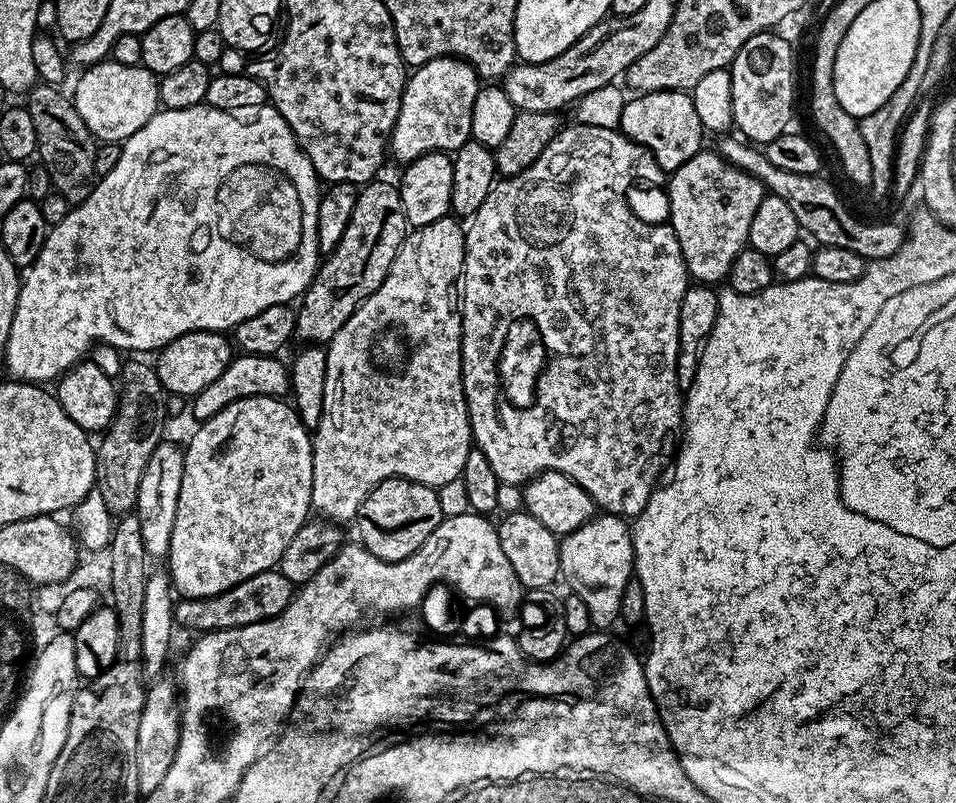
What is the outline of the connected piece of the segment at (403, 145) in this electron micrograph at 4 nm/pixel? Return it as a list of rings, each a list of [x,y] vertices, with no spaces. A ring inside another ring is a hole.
[[[443,56],[423,65],[413,75],[412,89],[400,103],[398,122],[390,137],[394,157],[411,162],[427,152],[455,153],[470,139],[470,110],[482,87],[482,69],[471,56]]]

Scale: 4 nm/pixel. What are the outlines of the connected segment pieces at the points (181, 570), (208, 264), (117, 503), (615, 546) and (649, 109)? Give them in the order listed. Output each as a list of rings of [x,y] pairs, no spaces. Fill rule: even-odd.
[[[242,398],[199,427],[183,449],[184,473],[166,557],[173,589],[190,599],[222,594],[256,574],[275,569],[290,538],[308,523],[312,508],[312,436],[287,399]]]
[[[203,103],[186,110],[164,108],[156,111],[154,118],[150,118],[150,122],[146,122],[146,126],[142,126],[142,130],[138,130],[129,140],[123,141],[120,157],[114,165],[114,170],[110,170],[110,174],[99,177],[95,181],[95,188],[86,200],[68,210],[70,212],[66,213],[57,224],[55,221],[51,225],[38,258],[32,267],[23,273],[18,302],[14,310],[6,350],[2,353],[2,360],[8,363],[8,368],[12,371],[11,375],[21,382],[48,382],[44,380],[56,382],[69,368],[85,359],[89,355],[90,346],[95,344],[109,344],[125,353],[130,352],[128,354],[144,354],[140,352],[152,354],[165,348],[167,344],[174,342],[174,338],[178,338],[182,334],[191,332],[227,333],[229,330],[237,328],[242,322],[246,322],[246,318],[254,318],[254,314],[262,314],[262,310],[266,310],[266,306],[291,305],[297,298],[303,297],[306,289],[312,285],[312,280],[316,277],[316,269],[322,260],[316,233],[318,230],[318,202],[321,195],[322,188],[318,183],[316,172],[312,169],[311,162],[308,161],[308,156],[300,149],[296,135],[290,130],[286,118],[282,118],[282,114],[278,114],[276,108],[271,106],[254,108],[240,115],[210,108],[207,103]],[[252,144],[272,144],[272,148],[252,148]],[[264,152],[272,152],[272,160],[276,160],[276,164],[280,164],[280,168],[284,168],[284,172],[288,172],[288,176],[292,176],[292,180],[296,180],[296,188],[300,188],[300,200],[304,200],[304,216],[312,216],[312,220],[308,220],[308,228],[304,228],[304,232],[308,232],[308,236],[304,236],[304,244],[300,244],[300,256],[296,256],[296,260],[288,260],[288,264],[276,264],[276,268],[272,268],[272,264],[260,264],[260,260],[252,260],[252,256],[244,256],[244,252],[236,252],[236,248],[224,248],[224,244],[220,244],[220,248],[216,248],[216,252],[212,252],[212,248],[208,248],[208,252],[188,252],[188,240],[196,240],[196,236],[192,236],[192,224],[196,224],[196,208],[200,208],[200,204],[208,204],[208,200],[212,200],[212,192],[216,192],[216,184],[220,184],[220,176],[224,176],[224,172],[228,172],[228,168],[236,168],[236,164],[244,164],[244,160],[264,160]]]
[[[130,358],[121,363],[115,418],[105,429],[101,437],[103,440],[96,448],[97,488],[102,492],[106,507],[114,518],[129,515],[135,509],[145,468],[164,436],[166,393],[158,381],[155,367],[149,361],[140,360],[143,359]]]
[[[597,514],[590,522],[578,526],[570,535],[560,540],[560,571],[563,579],[568,579],[574,587],[574,595],[582,598],[590,610],[593,625],[600,630],[611,629],[612,623],[617,623],[620,615],[620,599],[622,590],[626,590],[626,582],[634,579],[636,555],[632,545],[632,530],[627,519],[611,514]]]
[[[687,87],[654,88],[627,101],[622,110],[619,131],[629,136],[635,144],[641,144],[656,159],[661,172],[671,174],[682,166],[682,162],[690,162],[694,154],[701,151],[700,144],[706,139],[704,127],[698,122],[698,113],[694,111],[693,93]]]

